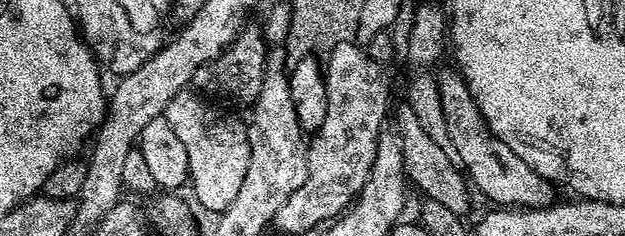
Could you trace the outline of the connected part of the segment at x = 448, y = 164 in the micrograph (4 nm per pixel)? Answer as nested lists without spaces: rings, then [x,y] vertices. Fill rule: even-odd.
[[[401,102],[397,108],[395,131],[403,146],[403,166],[408,183],[412,187],[414,184],[422,192],[424,199],[438,200],[457,216],[464,217],[469,208],[469,192],[471,193],[467,177],[454,160],[447,158],[443,146],[439,146],[439,142],[435,142],[427,134],[427,130],[423,130],[419,118],[415,118],[415,110],[411,110],[407,102]]]

